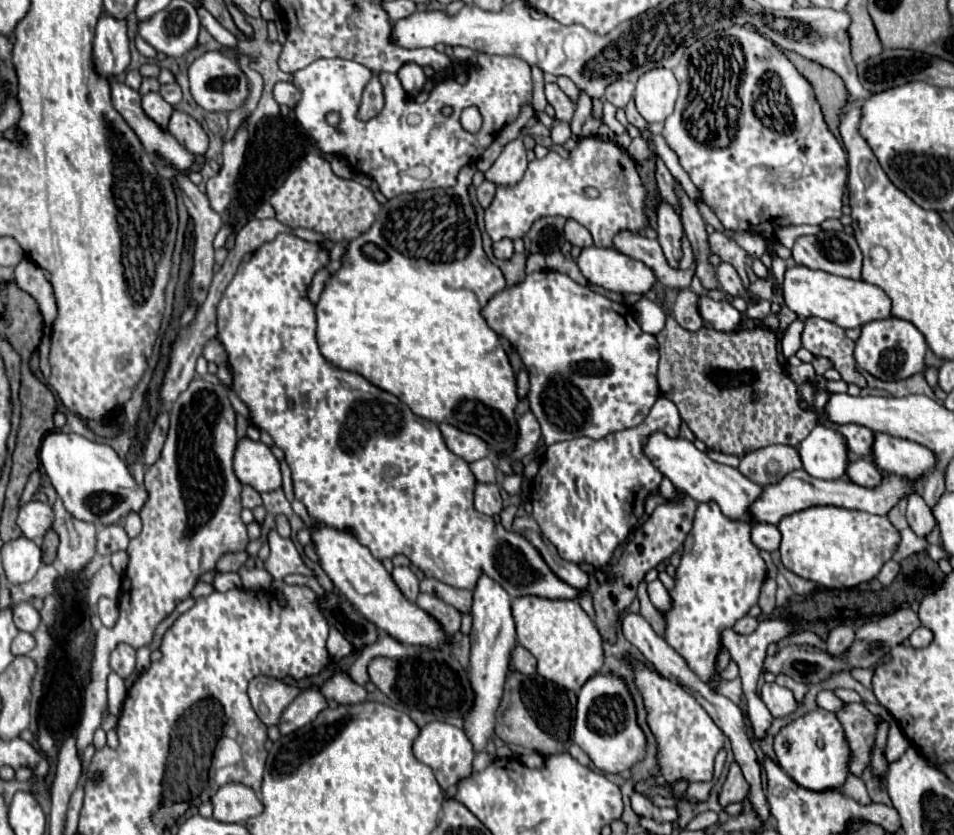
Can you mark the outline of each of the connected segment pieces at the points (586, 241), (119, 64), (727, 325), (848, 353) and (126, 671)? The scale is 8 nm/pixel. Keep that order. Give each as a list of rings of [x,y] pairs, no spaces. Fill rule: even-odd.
[[[567,219],[564,226],[564,237],[571,245],[577,245],[577,247],[591,247],[593,245],[593,237],[591,233],[577,221],[573,219]]]
[[[101,15],[93,39],[93,69],[99,77],[115,79],[129,65],[129,41],[125,21]]]
[[[701,297],[699,313],[705,325],[723,333],[737,331],[737,327],[741,325],[741,317],[743,317],[729,301],[713,301],[709,297]]]
[[[805,319],[803,347],[813,355],[821,355],[833,361],[833,367],[841,373],[843,381],[865,387],[865,379],[855,371],[853,345],[845,335],[845,329],[825,319]]]
[[[119,643],[113,651],[111,651],[111,669],[121,677],[121,679],[129,679],[131,673],[135,671],[135,649]]]

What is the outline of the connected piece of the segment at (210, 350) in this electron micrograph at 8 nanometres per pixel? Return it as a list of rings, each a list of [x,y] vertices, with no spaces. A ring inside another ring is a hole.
[[[211,339],[211,341],[205,345],[205,349],[203,349],[203,357],[205,357],[207,361],[217,363],[219,373],[223,373],[223,371],[227,369],[227,357],[225,357],[225,349],[221,347],[221,343],[219,343],[217,339]]]

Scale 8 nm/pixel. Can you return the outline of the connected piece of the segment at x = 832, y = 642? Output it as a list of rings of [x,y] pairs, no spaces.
[[[841,625],[829,633],[827,639],[827,651],[833,657],[845,657],[851,651],[851,645],[855,641],[855,631],[849,625]]]

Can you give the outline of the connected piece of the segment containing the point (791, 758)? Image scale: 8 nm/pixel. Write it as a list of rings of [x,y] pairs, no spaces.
[[[815,709],[789,725],[785,725],[773,741],[773,749],[777,755],[777,765],[801,787],[811,791],[827,791],[841,789],[849,775],[851,749],[847,737],[843,733],[843,725],[839,723],[835,713],[825,709]]]

